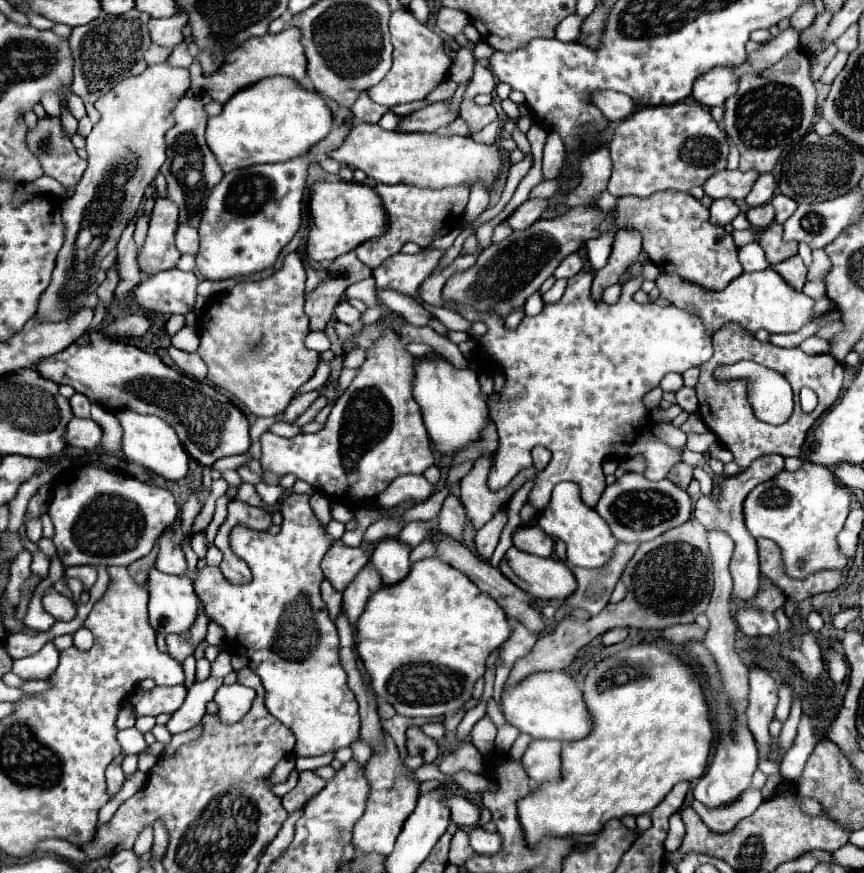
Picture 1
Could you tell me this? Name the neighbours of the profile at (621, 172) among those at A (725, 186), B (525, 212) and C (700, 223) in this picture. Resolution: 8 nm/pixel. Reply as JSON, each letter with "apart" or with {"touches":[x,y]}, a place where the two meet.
{"A":{"touches":[713,175]},"B":"apart","C":{"touches":[653,193]}}

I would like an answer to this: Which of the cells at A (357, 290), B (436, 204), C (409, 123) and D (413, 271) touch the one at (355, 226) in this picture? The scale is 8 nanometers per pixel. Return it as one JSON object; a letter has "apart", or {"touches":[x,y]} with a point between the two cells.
{"A":"apart","B":{"touches":[386,218]},"C":"apart","D":"apart"}

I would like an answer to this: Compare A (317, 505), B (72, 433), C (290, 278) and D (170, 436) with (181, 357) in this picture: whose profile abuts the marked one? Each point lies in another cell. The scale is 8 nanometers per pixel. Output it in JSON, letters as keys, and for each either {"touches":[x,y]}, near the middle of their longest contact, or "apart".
{"A":"apart","B":"apart","C":{"touches":[204,363]},"D":"apart"}

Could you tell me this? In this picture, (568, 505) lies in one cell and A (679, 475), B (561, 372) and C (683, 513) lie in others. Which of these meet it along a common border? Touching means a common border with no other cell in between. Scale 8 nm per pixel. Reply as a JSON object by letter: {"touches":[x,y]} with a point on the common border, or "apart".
{"A":"apart","B":{"touches":[579,491]},"C":{"touches":[606,523]}}

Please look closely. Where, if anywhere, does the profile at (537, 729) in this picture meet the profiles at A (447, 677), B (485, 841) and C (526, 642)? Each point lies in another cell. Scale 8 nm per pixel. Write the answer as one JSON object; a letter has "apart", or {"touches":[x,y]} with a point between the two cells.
{"A":"apart","B":"apart","C":{"touches":[501,696]}}

